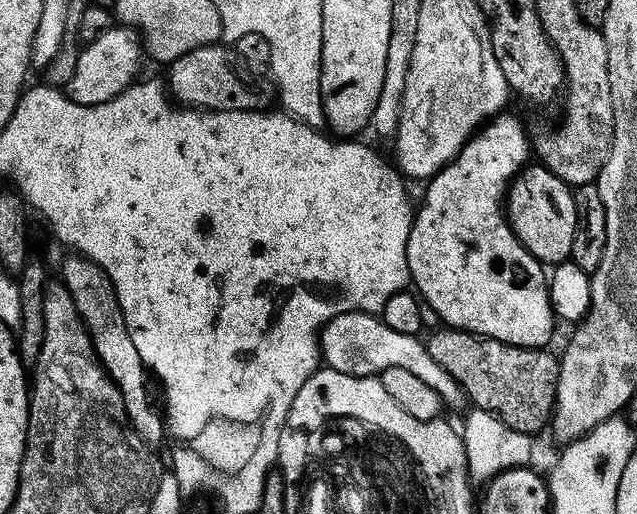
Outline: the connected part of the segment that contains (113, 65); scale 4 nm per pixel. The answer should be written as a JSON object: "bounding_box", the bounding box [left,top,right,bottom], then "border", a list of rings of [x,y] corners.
{"bounding_box":[67,26,143,104],"border":[[[112,26],[105,32],[101,32],[90,44],[84,45],[78,54],[75,63],[75,72],[67,85],[67,95],[76,104],[102,104],[113,100],[121,92],[124,92],[130,84],[138,79],[137,71],[141,68],[141,56],[143,57],[143,41],[136,31],[124,26]]]}

